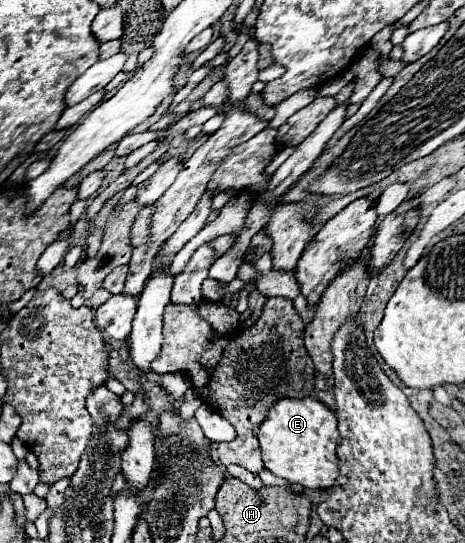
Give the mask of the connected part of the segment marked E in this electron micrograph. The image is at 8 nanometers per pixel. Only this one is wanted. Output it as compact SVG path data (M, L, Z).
M312 396L302 400L282 398L270 408L258 432L264 466L290 484L300 484L302 488L330 488L338 476L336 448L340 444L340 432L336 424L336 414Z

